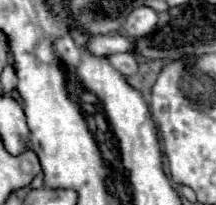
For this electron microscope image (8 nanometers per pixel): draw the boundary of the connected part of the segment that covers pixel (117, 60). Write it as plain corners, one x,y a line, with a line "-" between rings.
133,52
109,54
109,56
107,56
107,60
109,60
109,62
113,64
113,68
115,68
115,70
119,70
121,74
125,74
125,76
135,74
135,64
137,64
137,60
135,60

